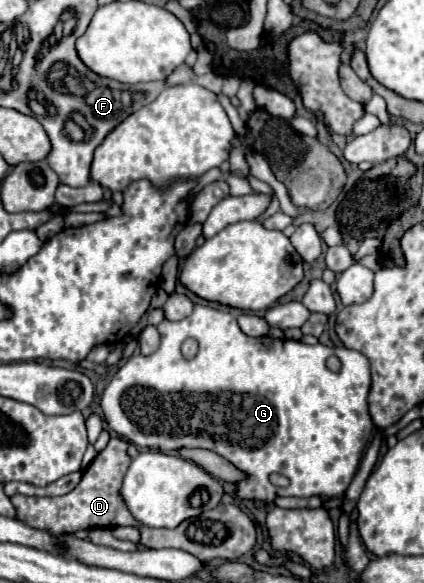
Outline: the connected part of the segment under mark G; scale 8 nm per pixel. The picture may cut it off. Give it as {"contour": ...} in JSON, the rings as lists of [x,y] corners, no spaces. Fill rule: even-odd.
{"contour":[[[194,306],[194,312],[180,320],[180,322],[170,322],[170,320],[164,320],[160,326],[158,326],[158,332],[160,332],[160,338],[162,338],[162,344],[160,348],[150,354],[150,356],[142,356],[142,354],[134,354],[132,358],[128,358],[128,362],[118,370],[118,374],[112,378],[112,382],[106,386],[104,394],[102,394],[102,412],[104,412],[104,420],[108,422],[108,428],[114,430],[118,436],[126,438],[128,442],[136,444],[138,448],[150,448],[150,450],[160,450],[160,452],[170,452],[170,450],[178,450],[180,446],[186,446],[186,448],[208,448],[208,450],[214,450],[216,454],[220,454],[222,458],[226,458],[228,462],[232,462],[242,474],[244,478],[240,482],[236,482],[236,496],[238,498],[246,498],[246,500],[266,500],[266,502],[272,502],[276,496],[320,496],[320,498],[332,498],[332,496],[342,496],[348,488],[348,484],[352,482],[354,474],[356,474],[356,466],[360,462],[360,454],[364,450],[364,446],[372,440],[374,436],[374,424],[370,420],[370,414],[368,414],[368,390],[370,390],[370,370],[368,370],[368,360],[364,358],[364,354],[356,352],[356,350],[350,350],[350,348],[336,348],[336,356],[340,358],[342,362],[342,372],[334,374],[326,368],[326,360],[334,354],[332,348],[324,346],[324,344],[316,344],[316,346],[308,346],[308,344],[302,344],[298,340],[288,340],[288,338],[272,338],[272,336],[260,336],[260,338],[252,338],[252,336],[246,336],[238,324],[236,324],[236,318],[230,314],[230,312],[222,312],[222,310],[216,310],[212,306]],[[186,338],[194,338],[198,340],[198,354],[192,358],[192,360],[186,360],[180,352],[180,346]],[[272,472],[278,472],[278,474],[284,474],[288,480],[290,480],[290,486],[286,488],[278,488],[274,486],[268,476]]]}

